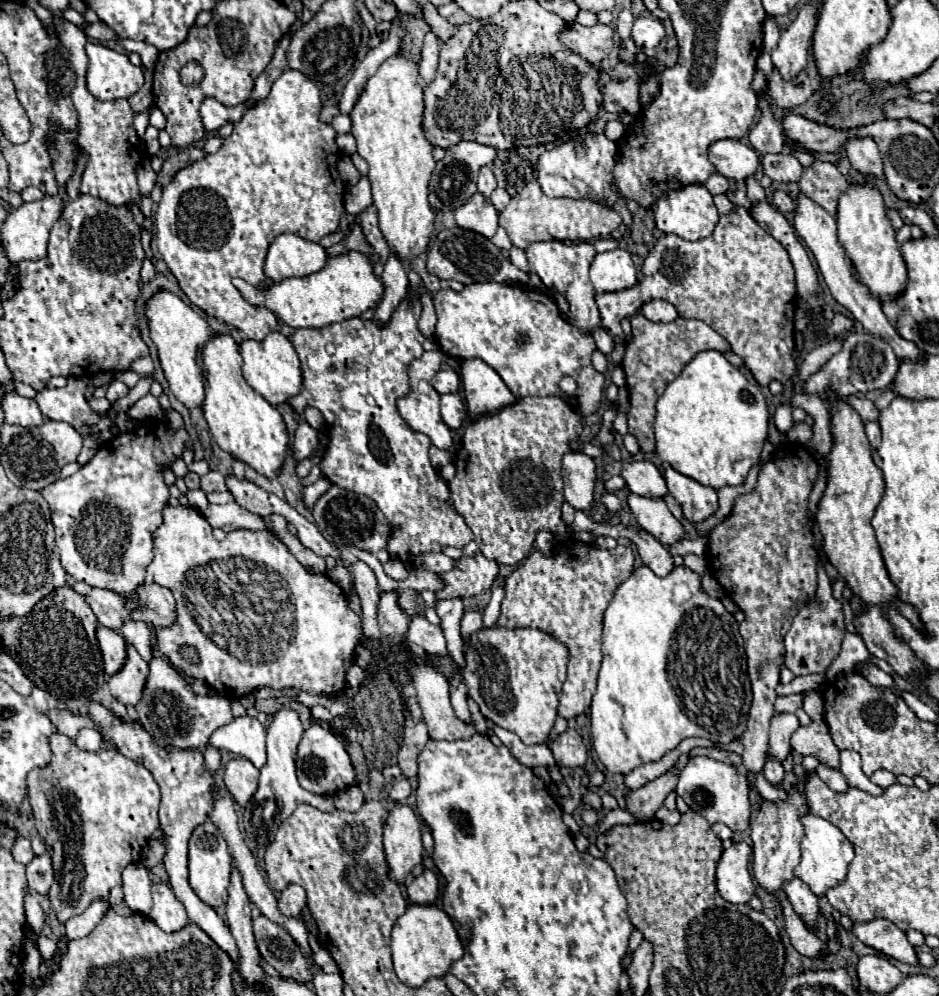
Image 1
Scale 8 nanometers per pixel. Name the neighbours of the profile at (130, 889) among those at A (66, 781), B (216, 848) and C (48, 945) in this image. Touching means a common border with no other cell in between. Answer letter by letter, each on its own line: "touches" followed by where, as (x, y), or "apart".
A: touches (123, 870)
B: apart
C: apart

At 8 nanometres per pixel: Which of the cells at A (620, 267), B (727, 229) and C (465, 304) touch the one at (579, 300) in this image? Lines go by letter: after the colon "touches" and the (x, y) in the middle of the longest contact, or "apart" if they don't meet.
A: touches (589, 274)
B: touches (598, 310)
C: touches (579, 328)

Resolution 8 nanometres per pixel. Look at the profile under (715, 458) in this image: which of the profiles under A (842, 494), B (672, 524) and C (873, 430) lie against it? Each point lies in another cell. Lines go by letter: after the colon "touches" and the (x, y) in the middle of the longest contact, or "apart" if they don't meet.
A: apart
B: apart
C: apart

